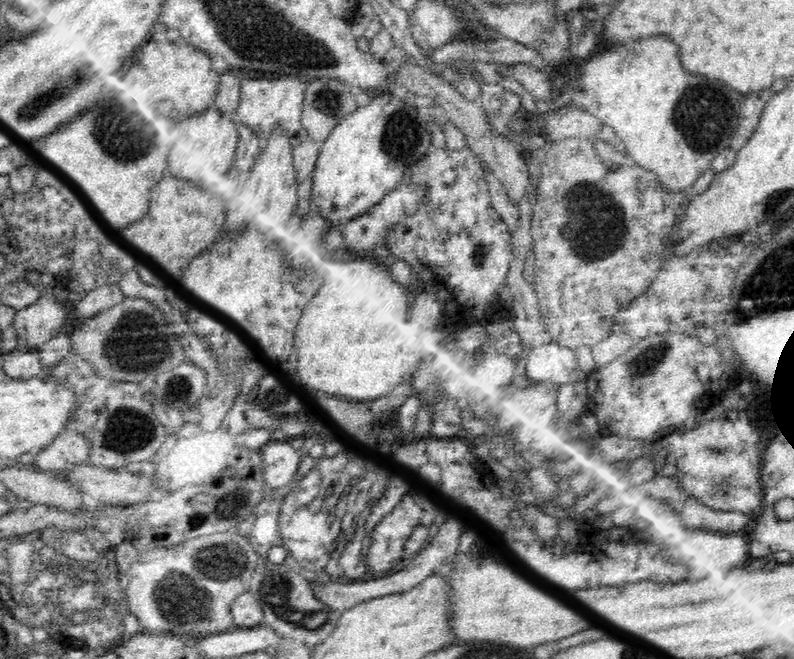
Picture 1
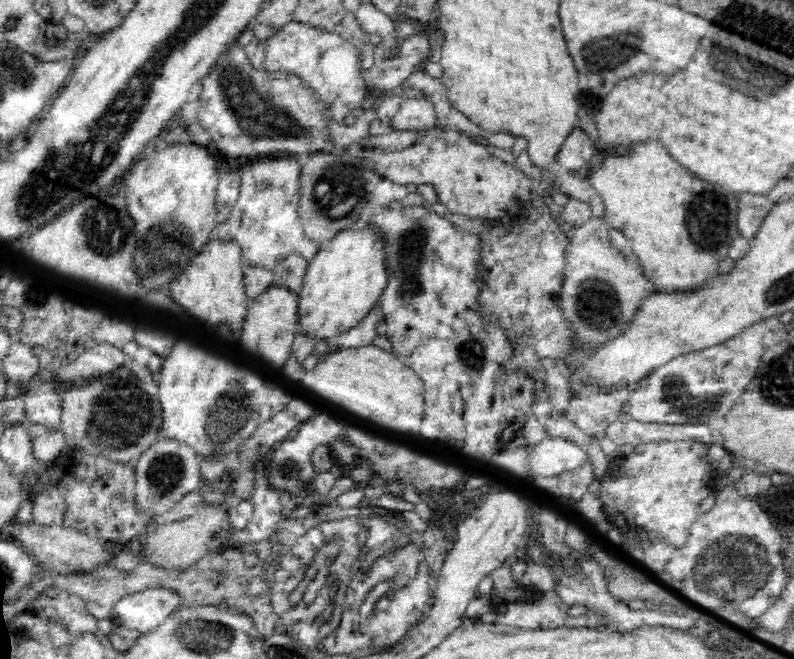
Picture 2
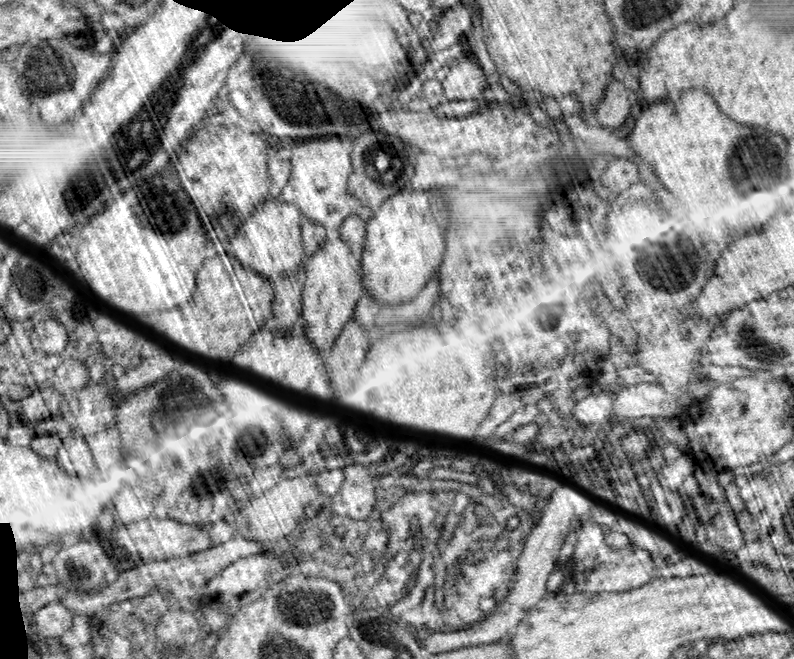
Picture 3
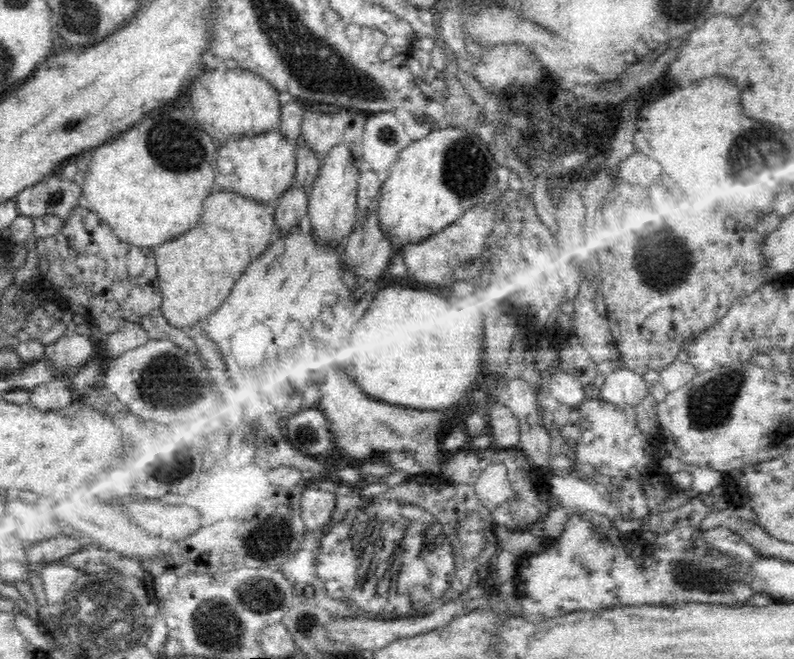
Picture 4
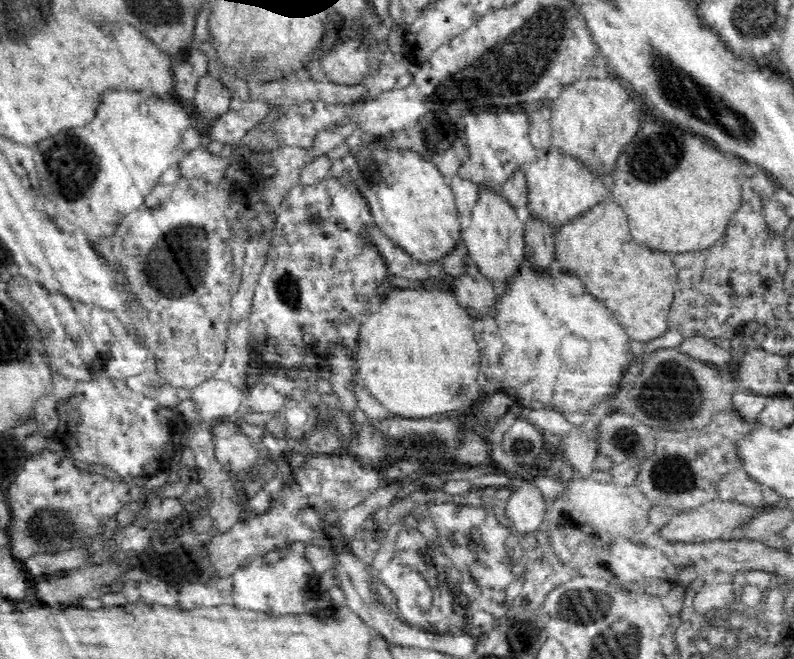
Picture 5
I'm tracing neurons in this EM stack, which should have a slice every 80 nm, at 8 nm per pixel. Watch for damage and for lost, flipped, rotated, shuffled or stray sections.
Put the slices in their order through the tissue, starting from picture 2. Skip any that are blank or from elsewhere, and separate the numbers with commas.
2, 3, 5, 1, 4

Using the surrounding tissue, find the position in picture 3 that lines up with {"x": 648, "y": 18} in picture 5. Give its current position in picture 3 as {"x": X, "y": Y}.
{"x": 163, "y": 66}

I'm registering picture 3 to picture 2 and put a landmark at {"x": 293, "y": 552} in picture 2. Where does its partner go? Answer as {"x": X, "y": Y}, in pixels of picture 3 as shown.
{"x": 378, "y": 523}

